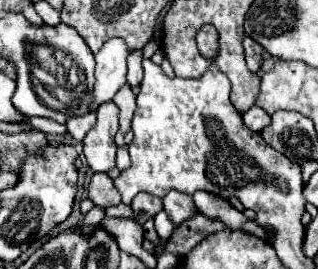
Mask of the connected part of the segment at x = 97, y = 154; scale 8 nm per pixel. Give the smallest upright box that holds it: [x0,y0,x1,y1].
[83,102,119,172]

